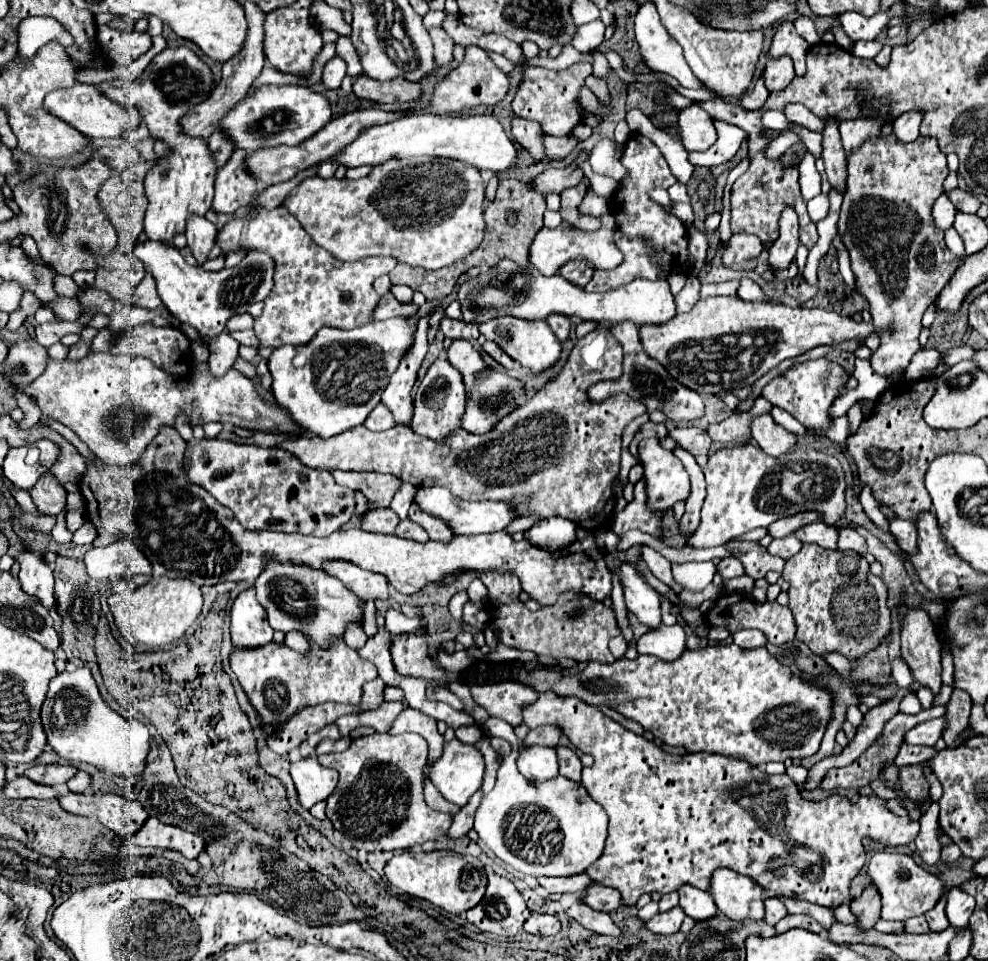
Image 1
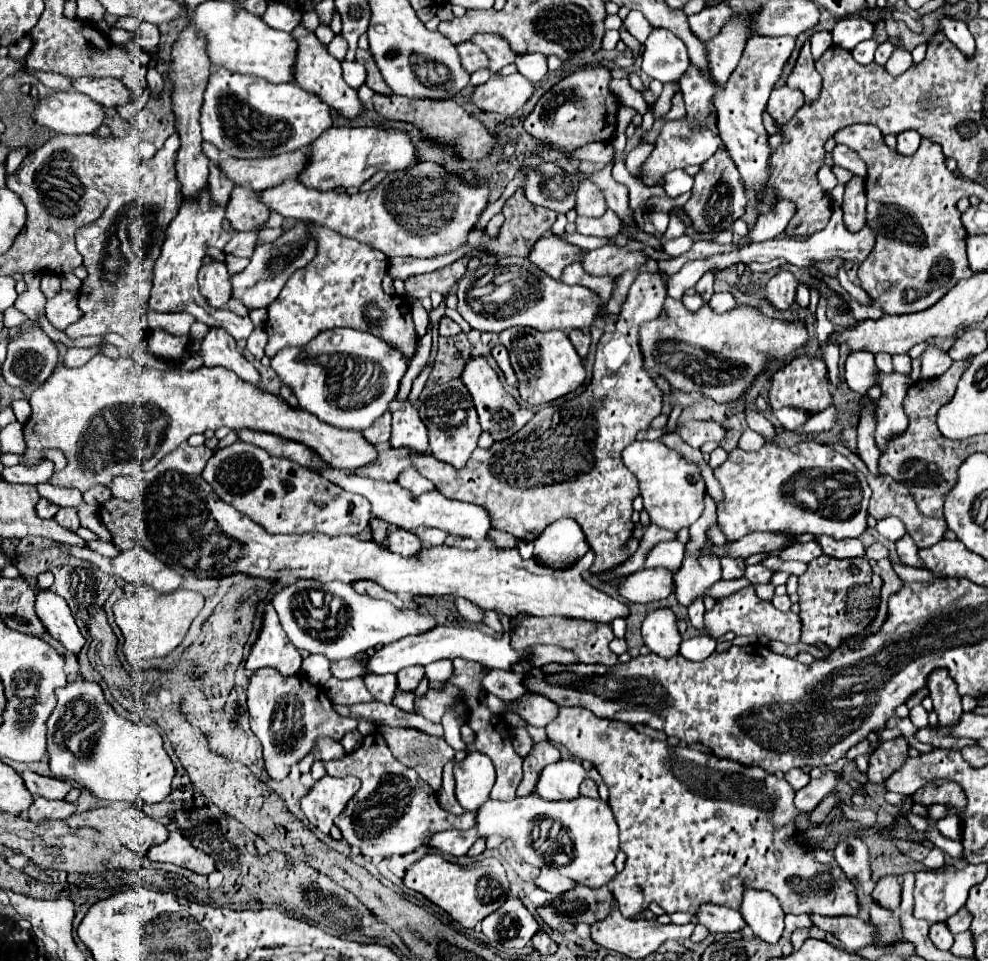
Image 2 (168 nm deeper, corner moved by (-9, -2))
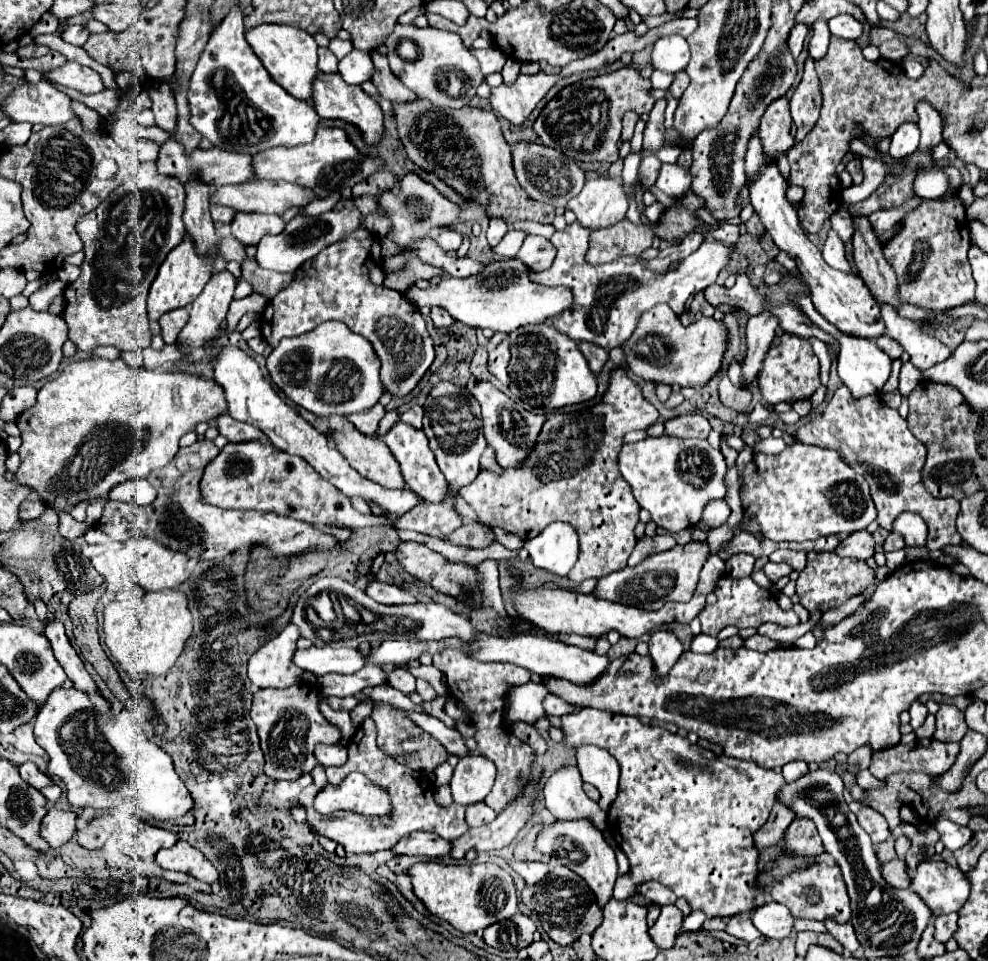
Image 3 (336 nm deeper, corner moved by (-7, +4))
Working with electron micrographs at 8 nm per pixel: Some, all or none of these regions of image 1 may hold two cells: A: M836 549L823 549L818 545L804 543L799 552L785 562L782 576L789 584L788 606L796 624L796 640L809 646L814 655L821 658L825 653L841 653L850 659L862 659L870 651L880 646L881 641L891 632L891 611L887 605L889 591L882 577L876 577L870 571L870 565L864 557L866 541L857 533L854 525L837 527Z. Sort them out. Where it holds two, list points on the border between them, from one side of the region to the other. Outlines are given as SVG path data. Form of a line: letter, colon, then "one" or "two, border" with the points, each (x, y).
A: two, border (835, 549), (850, 549), (863, 554)

